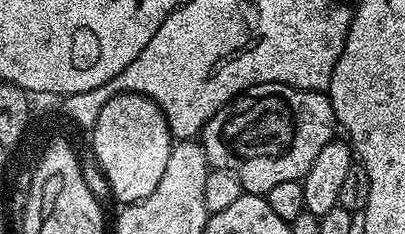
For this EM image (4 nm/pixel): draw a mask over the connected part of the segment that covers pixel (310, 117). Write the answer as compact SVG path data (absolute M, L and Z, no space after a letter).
M259 83L226 104L210 121L206 121L198 141L204 146L209 168L226 169L234 173L244 192L267 196L274 185L282 181L303 180L304 174L314 165L314 157L322 153L327 143L333 142L332 130L337 130L336 114L327 94L323 91L303 91L281 83Z

